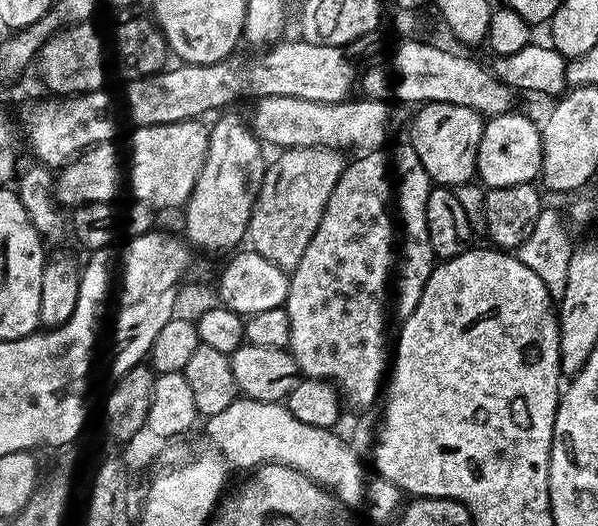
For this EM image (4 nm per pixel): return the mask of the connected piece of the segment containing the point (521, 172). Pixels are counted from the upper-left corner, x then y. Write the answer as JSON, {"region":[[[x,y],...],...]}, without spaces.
{"region":[[[518,110],[489,117],[483,123],[476,176],[487,189],[528,184],[537,181],[541,171],[542,133],[537,123],[521,116]]]}

